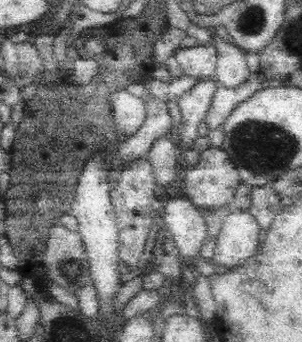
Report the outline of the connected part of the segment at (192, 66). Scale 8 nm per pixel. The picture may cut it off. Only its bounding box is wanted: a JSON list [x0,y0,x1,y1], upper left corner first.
[174,46,215,77]

